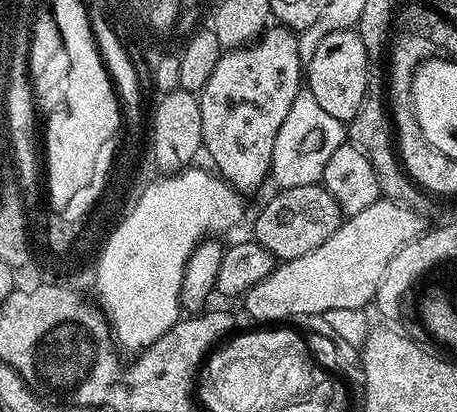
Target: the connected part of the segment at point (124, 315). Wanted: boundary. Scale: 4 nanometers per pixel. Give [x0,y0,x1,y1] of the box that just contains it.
[95,168,245,352]

